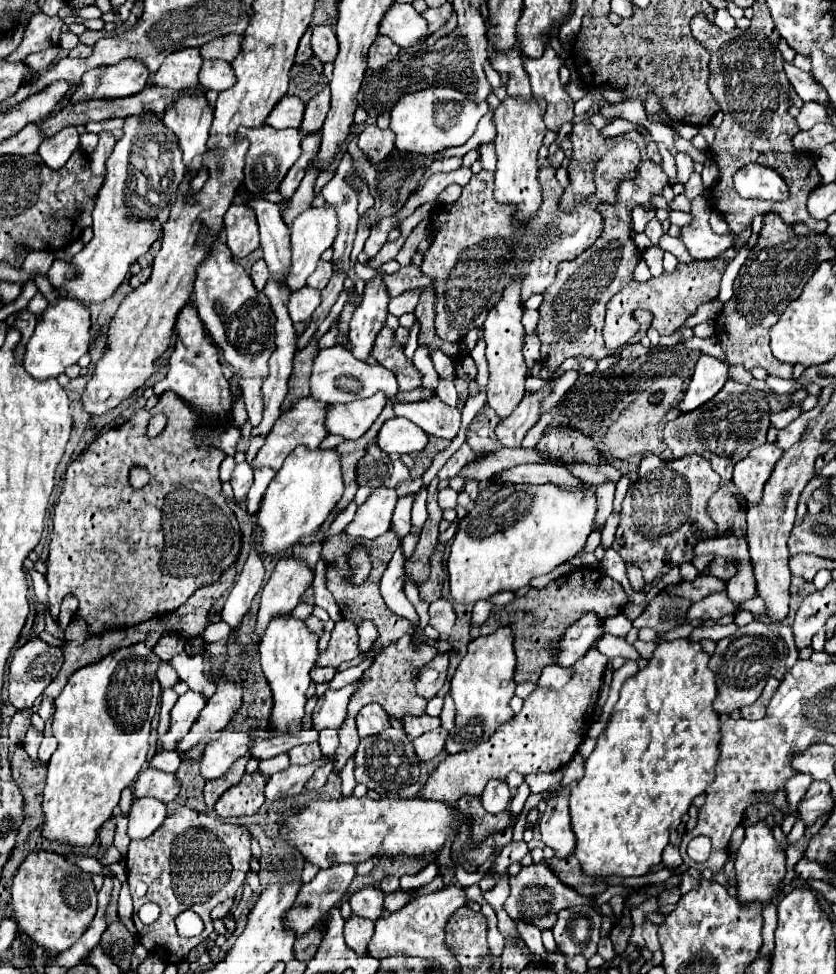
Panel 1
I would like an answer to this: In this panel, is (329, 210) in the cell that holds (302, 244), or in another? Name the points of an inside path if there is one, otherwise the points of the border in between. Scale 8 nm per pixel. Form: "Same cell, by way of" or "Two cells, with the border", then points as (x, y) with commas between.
Same cell, by way of (318, 227)

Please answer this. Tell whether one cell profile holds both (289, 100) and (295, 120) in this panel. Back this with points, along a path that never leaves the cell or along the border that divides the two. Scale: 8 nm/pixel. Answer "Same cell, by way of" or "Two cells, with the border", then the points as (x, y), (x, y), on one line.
Same cell, by way of (296, 110)

